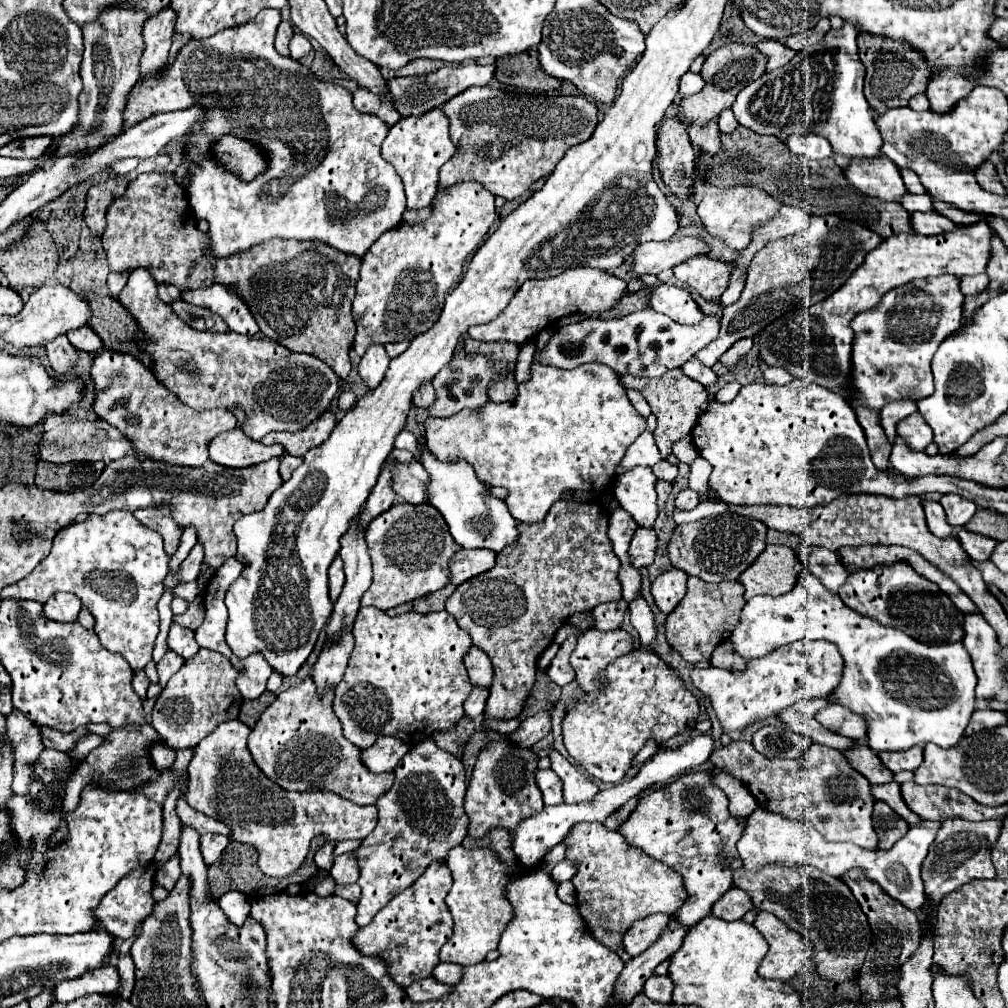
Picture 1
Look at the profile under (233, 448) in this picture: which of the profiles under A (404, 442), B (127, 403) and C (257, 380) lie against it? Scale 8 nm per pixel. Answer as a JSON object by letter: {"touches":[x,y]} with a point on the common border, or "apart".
{"A":"apart","B":{"touches":[215,437]},"C":{"touches":[248,435]}}

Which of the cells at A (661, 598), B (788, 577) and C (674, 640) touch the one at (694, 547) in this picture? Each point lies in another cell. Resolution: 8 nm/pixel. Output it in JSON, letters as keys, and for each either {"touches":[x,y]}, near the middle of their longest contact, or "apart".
{"A":{"touches":[682,570]},"B":{"touches":[751,564]},"C":{"touches":[710,581]}}

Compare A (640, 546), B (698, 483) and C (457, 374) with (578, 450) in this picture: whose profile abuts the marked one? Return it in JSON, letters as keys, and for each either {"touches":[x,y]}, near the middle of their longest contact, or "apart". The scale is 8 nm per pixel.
{"A":"apart","B":"apart","C":{"touches":[460,411]}}

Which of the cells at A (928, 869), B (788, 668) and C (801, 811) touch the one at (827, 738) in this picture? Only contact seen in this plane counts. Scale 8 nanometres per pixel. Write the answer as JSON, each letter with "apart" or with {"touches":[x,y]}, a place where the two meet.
{"A":"apart","B":{"touches":[799,700]},"C":{"touches":[829,746]}}

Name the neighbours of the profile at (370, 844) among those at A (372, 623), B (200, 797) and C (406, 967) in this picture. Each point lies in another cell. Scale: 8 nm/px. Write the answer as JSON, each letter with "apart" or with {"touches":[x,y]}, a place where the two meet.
{"A":{"touches":[421,741]},"B":{"touches":[375,824]},"C":{"touches":[402,891]}}

